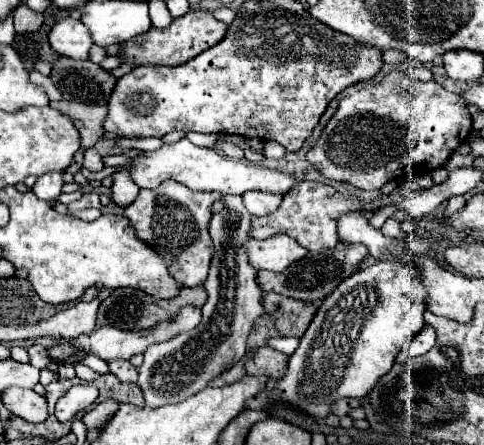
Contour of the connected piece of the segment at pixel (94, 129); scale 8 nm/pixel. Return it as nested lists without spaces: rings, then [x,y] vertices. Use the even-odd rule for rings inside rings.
[[[53,101],[51,103],[53,109],[57,109],[59,113],[67,115],[75,129],[81,135],[81,149],[74,154],[73,163],[83,164],[83,151],[93,147],[97,143],[97,139],[103,135],[101,123],[103,117],[107,115],[107,107],[101,105],[83,105],[83,103],[75,103],[75,101]]]

